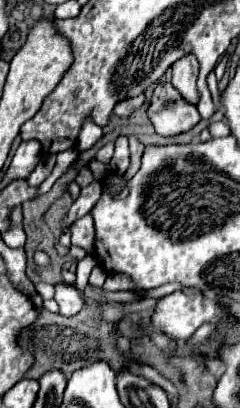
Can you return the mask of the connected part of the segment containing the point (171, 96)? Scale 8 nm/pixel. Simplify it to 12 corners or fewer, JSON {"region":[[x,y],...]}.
{"region":[[170,82],[152,92],[158,134],[190,130],[200,114]]}

